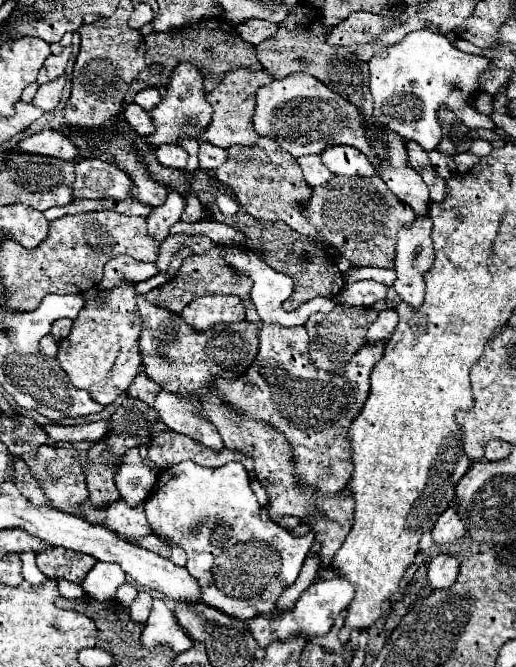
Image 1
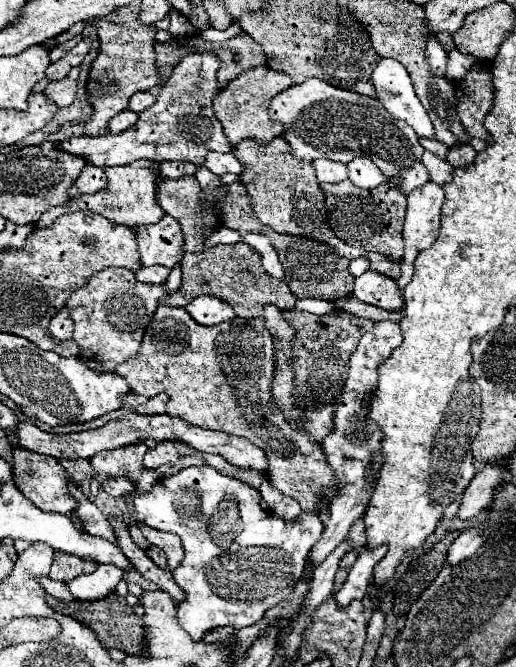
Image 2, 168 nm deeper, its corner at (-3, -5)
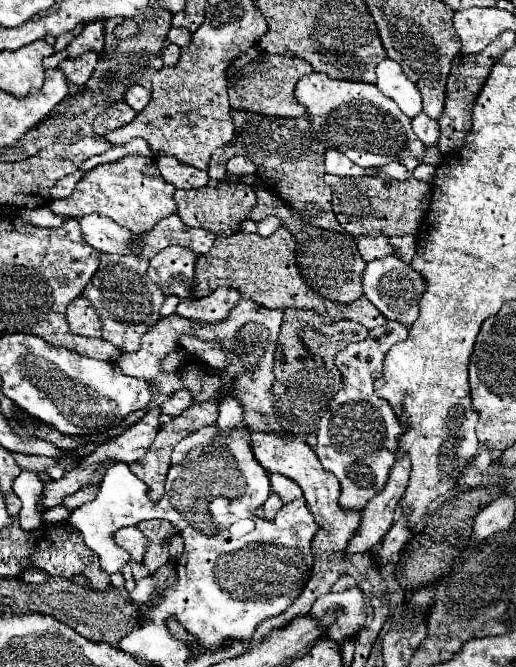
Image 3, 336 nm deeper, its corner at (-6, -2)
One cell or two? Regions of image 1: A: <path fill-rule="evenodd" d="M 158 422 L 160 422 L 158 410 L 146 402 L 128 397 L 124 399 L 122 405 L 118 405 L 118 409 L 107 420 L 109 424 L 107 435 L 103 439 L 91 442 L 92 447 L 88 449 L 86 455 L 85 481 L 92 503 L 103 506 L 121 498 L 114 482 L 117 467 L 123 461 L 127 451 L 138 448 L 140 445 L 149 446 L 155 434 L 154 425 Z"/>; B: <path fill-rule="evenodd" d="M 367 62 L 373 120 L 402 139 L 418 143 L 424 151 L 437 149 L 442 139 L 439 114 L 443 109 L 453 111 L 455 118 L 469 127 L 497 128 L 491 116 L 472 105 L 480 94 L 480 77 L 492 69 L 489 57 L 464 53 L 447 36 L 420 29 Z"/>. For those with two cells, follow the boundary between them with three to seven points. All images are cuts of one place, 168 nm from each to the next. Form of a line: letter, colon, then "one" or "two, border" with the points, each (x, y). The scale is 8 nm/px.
A: one
B: one

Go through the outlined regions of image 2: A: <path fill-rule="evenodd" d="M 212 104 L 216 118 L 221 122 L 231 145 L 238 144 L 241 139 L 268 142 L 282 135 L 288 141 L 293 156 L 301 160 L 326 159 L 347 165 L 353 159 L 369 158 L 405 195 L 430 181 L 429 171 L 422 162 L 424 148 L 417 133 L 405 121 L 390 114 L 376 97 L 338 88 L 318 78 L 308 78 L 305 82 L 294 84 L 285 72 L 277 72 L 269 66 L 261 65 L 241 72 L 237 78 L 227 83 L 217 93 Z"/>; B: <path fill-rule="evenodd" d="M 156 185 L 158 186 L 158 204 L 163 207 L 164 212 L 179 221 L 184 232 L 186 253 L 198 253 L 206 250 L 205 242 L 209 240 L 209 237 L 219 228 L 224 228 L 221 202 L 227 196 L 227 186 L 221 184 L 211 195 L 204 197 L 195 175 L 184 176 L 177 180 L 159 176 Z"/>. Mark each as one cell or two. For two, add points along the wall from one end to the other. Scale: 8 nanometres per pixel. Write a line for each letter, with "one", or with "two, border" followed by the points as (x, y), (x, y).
A: two, border (294, 84), (277, 93), (270, 100), (268, 108), (269, 115), (285, 127), (282, 135)
B: one

